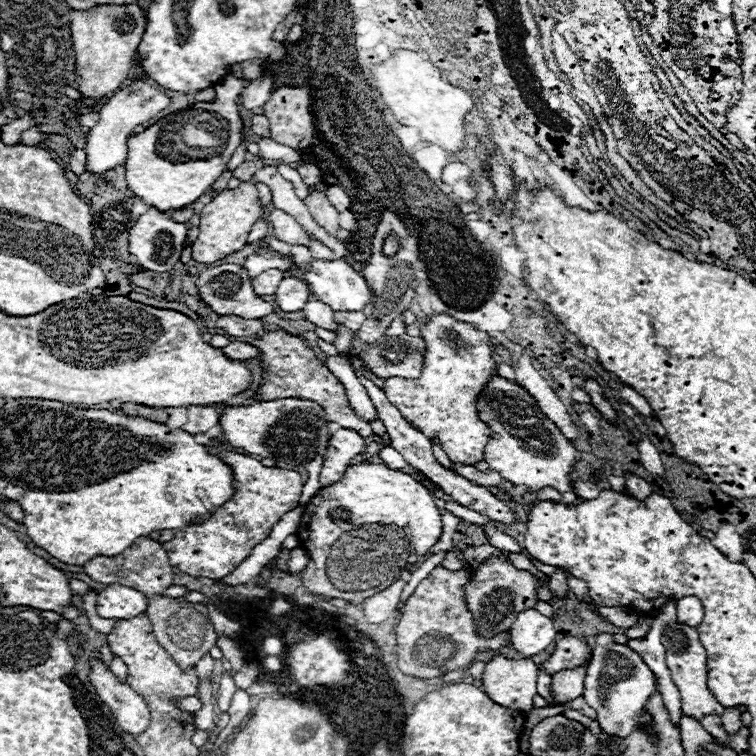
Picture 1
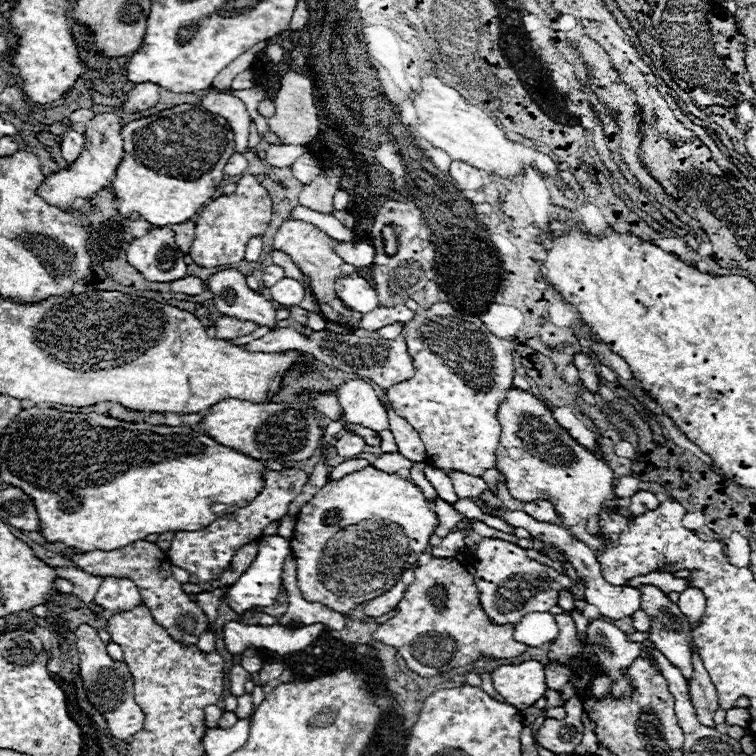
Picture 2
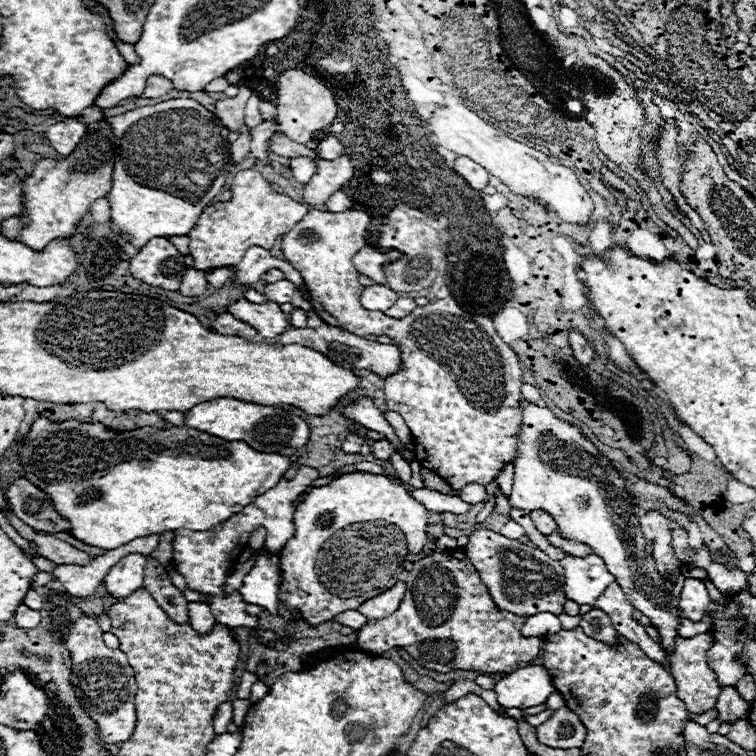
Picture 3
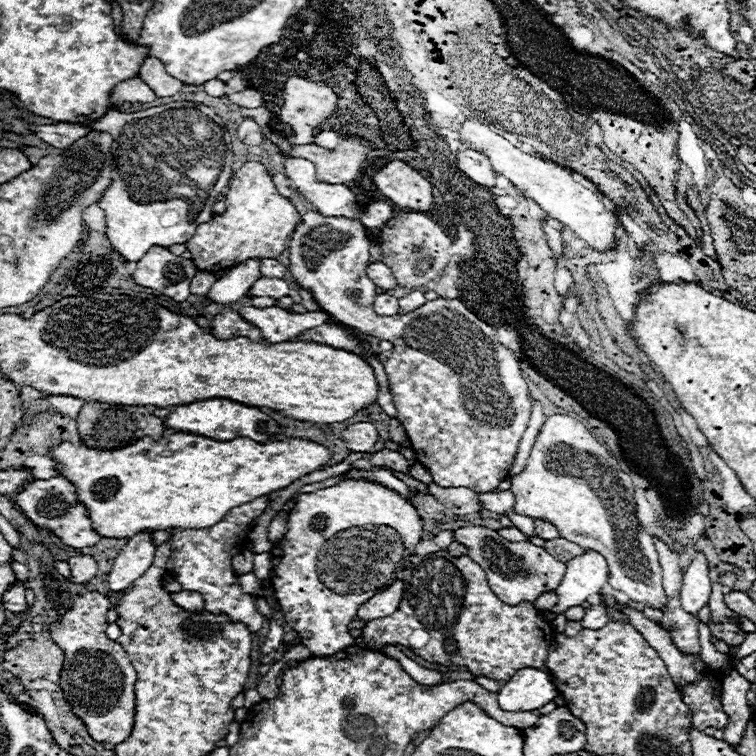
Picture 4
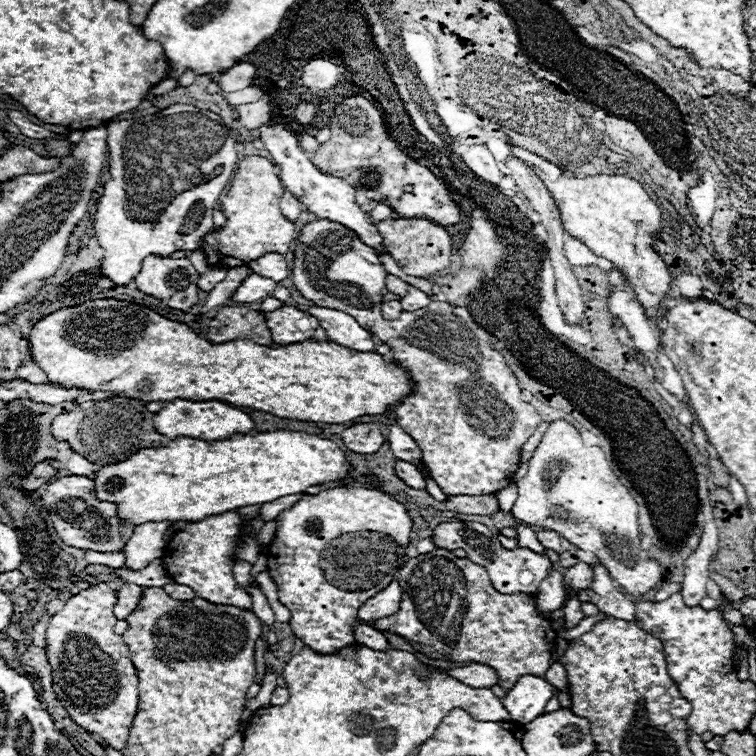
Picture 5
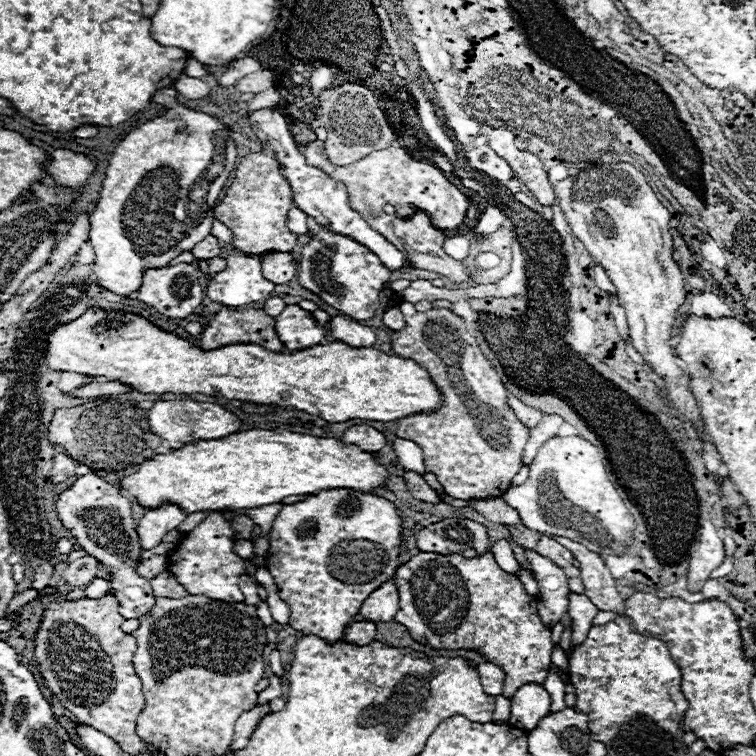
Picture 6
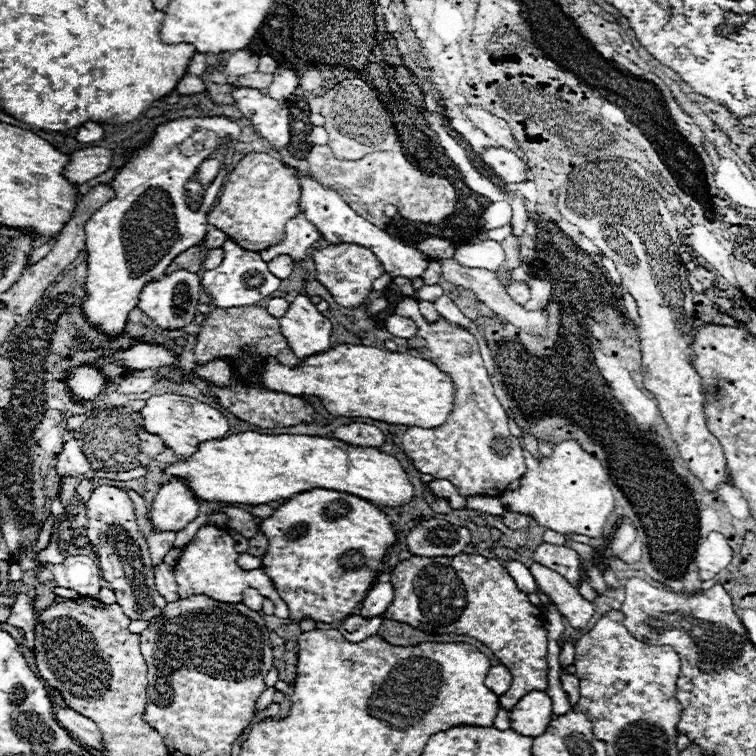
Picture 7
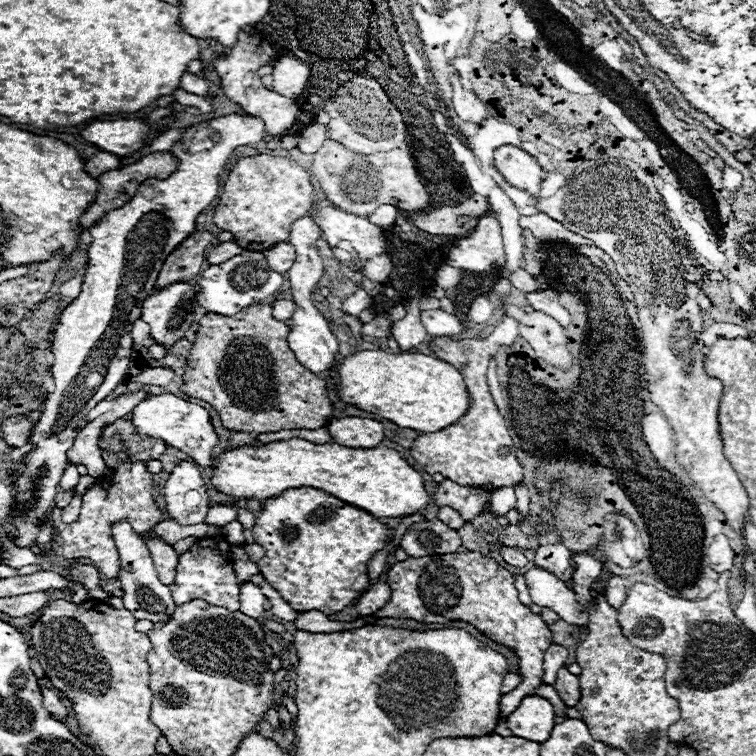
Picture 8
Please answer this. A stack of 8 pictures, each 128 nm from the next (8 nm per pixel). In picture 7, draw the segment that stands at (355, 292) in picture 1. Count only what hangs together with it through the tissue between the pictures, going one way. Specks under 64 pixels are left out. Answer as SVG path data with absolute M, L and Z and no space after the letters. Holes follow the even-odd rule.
M388 316L386 318L386 330L398 338L412 338L416 336L418 332L418 326L410 320L410 318L404 318L404 316Z

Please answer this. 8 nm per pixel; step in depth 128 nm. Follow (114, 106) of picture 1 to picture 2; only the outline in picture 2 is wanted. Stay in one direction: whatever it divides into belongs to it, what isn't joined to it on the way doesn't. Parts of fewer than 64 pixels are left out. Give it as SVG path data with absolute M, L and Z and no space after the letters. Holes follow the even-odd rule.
M144 82L144 84L134 86L134 90L128 92L128 100L124 104L124 110L138 112L138 110L146 110L146 108L154 106L160 100L158 90L160 90L160 86L152 84L152 82ZM122 112L98 114L90 122L86 122L84 146L82 146L82 154L78 156L78 160L74 164L70 164L68 170L48 174L44 184L38 190L38 194L48 204L58 206L58 208L72 208L76 198L92 198L94 194L98 194L102 188L106 188L112 182L116 168L118 168L118 164L122 162L122 156L124 156L122 138L120 138L120 128L122 128L120 114Z

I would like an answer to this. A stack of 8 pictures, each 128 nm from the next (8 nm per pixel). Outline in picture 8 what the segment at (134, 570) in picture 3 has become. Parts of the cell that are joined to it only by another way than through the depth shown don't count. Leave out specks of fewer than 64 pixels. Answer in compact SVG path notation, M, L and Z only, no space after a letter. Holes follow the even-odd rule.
M182 460L172 468L164 486L164 498L166 512L178 524L195 525L206 520L210 496L192 460Z

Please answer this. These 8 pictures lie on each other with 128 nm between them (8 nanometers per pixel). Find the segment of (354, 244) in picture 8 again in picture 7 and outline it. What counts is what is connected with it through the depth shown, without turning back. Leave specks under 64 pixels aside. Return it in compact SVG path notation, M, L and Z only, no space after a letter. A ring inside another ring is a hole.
M298 174L300 186L302 186L302 198L300 198L300 208L304 212L304 216L308 216L308 220L312 220L312 224L316 224L316 228L320 228L322 236L330 242L330 244L358 244L368 248L370 252L374 252L374 256L384 264L386 272L390 276L404 276L404 278L416 278L422 276L422 272L428 266L428 260L422 252L418 252L412 246L402 244L400 240L392 238L390 234L386 234L384 230L376 228L372 222L364 220L362 216L358 216L336 190L328 190L322 184L318 184L316 180L308 180L304 176Z

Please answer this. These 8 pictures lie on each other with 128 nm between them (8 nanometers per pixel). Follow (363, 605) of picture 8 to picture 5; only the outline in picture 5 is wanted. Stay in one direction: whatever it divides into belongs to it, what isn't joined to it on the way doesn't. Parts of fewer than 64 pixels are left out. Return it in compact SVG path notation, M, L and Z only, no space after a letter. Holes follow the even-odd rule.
M394 580L392 584L388 584L388 588L384 588L384 592L378 592L376 596L368 598L368 602L364 602L364 606L358 612L358 618L364 622L374 622L396 614L400 608L400 596L400 584Z

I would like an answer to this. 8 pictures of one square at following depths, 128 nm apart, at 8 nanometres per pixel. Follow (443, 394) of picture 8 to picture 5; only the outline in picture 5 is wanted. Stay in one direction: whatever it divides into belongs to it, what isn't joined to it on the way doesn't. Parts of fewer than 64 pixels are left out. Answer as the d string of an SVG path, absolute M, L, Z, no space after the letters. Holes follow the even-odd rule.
M92 300L76 308L62 308L42 318L30 332L30 350L32 360L48 374L52 382L58 382L60 386L84 388L92 392L126 392L128 398L166 402L164 408L154 414L154 424L156 432L168 436L170 440L178 436L226 440L236 432L250 434L254 430L252 418L228 404L270 412L290 420L344 424L360 416L384 416L388 408L396 408L408 394L414 392L414 380L410 378L408 370L400 364L386 362L376 352L358 352L334 342L316 340L278 348L260 346L252 340L210 344L194 334L186 324L172 322L150 308L120 300Z

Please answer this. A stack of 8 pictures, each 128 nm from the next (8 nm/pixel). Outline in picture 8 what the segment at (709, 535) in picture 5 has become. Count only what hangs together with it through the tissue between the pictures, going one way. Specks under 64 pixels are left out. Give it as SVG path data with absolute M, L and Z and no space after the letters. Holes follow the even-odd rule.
M724 534L716 536L714 542L708 546L706 562L718 574L722 574L722 572L726 572L726 570L730 570L734 566L734 550L730 548L728 538Z

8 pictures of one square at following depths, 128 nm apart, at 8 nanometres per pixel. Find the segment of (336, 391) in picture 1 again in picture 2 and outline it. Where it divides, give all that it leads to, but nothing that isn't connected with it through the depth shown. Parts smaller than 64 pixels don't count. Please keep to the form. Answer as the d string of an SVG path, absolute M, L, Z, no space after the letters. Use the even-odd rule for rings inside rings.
M330 394L316 396L316 398L314 398L314 404L316 404L316 408L318 408L320 412L324 412L330 420L340 418L340 414L342 414L342 408L340 408L336 396L330 396ZM348 424L346 428L350 428L350 430L354 430L358 436L362 436L364 438L364 442L366 444L370 444L370 446L380 446L380 436L378 436L378 432L374 432L374 430L370 430L370 428L364 428L364 426L358 426L358 424Z

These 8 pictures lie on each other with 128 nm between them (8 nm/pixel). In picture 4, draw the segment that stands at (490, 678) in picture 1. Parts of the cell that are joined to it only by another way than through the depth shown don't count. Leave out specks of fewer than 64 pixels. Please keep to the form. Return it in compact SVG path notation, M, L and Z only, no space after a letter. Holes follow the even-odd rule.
M534 668L518 670L498 692L500 708L506 712L532 712L558 696L550 674Z

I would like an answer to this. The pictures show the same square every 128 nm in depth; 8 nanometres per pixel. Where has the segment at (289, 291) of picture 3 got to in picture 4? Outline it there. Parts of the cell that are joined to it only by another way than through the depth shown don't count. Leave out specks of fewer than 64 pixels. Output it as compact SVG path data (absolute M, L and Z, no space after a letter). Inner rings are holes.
M258 278L250 290L248 290L248 296L250 298L256 298L256 296L270 296L270 298L282 298L282 296L288 296L288 282L286 280L280 280L280 278Z

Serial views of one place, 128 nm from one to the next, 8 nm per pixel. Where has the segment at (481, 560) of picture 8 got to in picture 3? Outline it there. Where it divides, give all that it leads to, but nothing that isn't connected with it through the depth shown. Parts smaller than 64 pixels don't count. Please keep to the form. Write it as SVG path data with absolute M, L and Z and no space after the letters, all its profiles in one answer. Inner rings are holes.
M432 552L412 562L406 572L406 594L400 608L384 620L368 620L360 628L356 646L372 654L400 646L424 668L436 672L476 670L482 674L508 674L516 664L528 664L538 658L544 638L522 636L520 630L526 618L500 610L482 584L478 570L465 554L463 559L448 552Z

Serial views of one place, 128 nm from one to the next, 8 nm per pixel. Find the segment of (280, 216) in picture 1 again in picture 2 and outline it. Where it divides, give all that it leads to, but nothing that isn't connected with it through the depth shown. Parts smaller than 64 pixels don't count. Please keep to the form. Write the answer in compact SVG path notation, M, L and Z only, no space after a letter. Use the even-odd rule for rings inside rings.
M286 220L278 228L278 232L274 236L274 248L286 252L292 258L292 262L300 268L300 272L310 278L312 294L314 294L314 298L318 302L322 318L328 320L328 322L348 324L352 330L358 330L360 328L360 320L362 320L362 312L352 312L348 306L344 306L344 302L338 298L338 294L334 290L334 282L344 276L344 272L342 272L344 260L334 252L334 242L338 242L338 240L330 238L318 226L302 222L302 220Z

